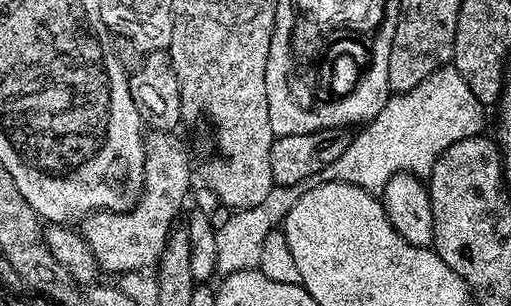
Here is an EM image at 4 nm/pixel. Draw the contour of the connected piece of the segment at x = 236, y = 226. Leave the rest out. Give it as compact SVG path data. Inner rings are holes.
M453 65L437 69L428 80L417 84L411 91L393 94L382 111L367 122L358 135L356 133L351 138L344 155L336 159L335 163L300 183L274 185L267 198L256 207L231 212L223 228L214 232L218 273L226 276L236 271L257 268L266 235L282 223L300 195L320 183L350 182L361 189L378 193L394 174L408 172L415 176L429 176L436 159L452 143L477 137L485 130L484 113L484 107Z

